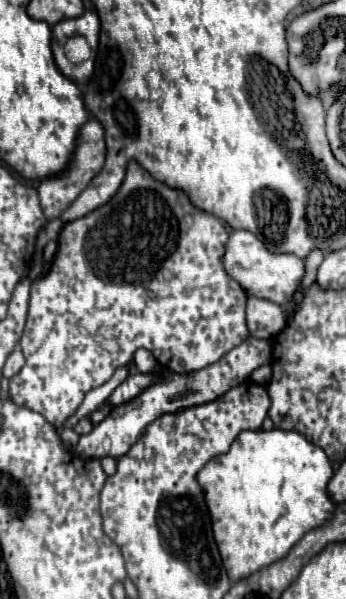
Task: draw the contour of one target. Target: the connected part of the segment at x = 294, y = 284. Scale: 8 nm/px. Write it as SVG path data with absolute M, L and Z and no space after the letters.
M232 231L226 243L226 251L222 257L224 271L240 283L240 287L248 295L256 295L278 305L286 305L292 293L298 289L300 279L304 275L304 259L296 259L296 255L272 255L250 231Z

